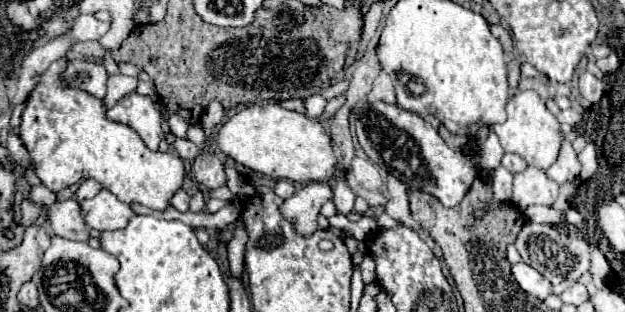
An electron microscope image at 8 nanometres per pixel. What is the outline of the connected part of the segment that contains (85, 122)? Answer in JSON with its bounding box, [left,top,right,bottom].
[20,58,184,210]

